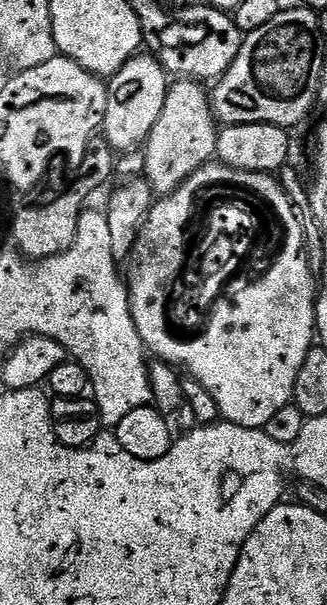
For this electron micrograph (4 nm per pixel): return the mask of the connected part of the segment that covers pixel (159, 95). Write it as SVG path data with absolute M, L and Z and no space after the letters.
M139 53L126 62L124 69L113 75L108 88L107 113L101 126L101 130L106 133L105 142L118 153L141 148L152 133L152 125L160 121L160 109L164 109L168 90L168 72L153 55Z

